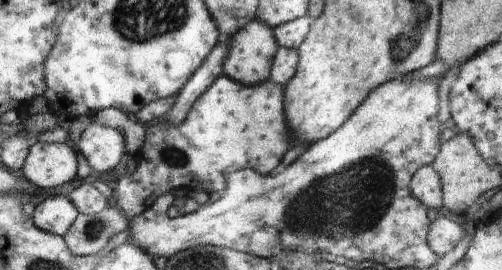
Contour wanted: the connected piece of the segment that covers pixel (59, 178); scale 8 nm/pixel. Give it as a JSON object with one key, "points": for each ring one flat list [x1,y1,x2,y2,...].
{"points":[[32,141,22,174,34,187,62,186,76,176,78,157,66,143]]}

